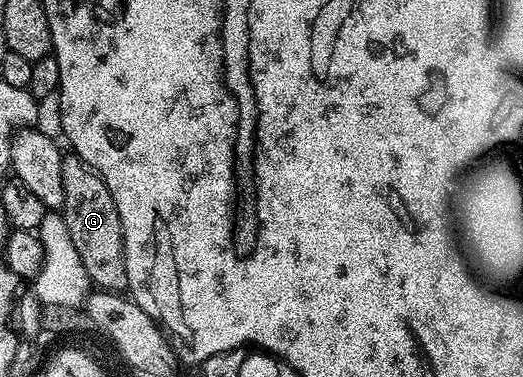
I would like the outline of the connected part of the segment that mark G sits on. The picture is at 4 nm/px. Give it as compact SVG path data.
M74 153L63 156L61 165L61 186L64 189L64 203L61 214L65 225L69 225L69 237L81 256L81 265L89 273L96 288L112 293L123 293L127 288L125 257L123 256L123 230L113 201L109 185L89 165L85 165Z

